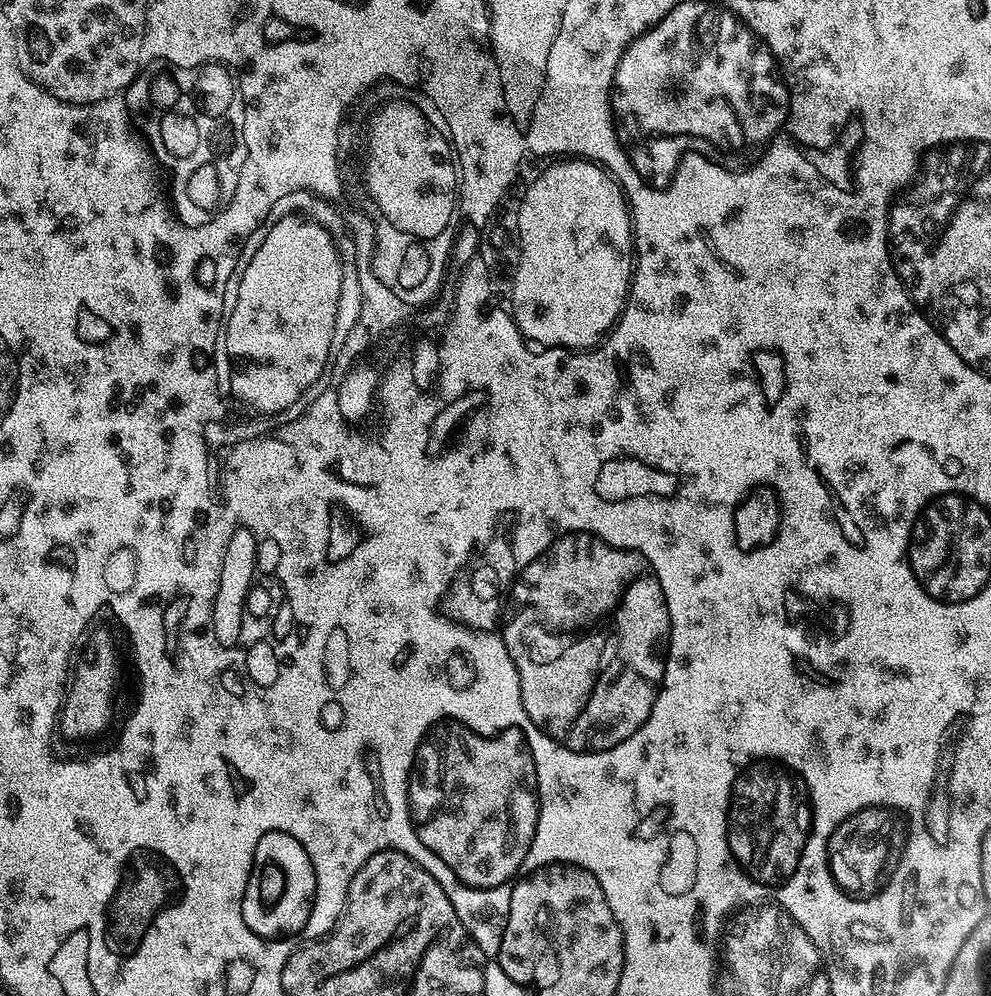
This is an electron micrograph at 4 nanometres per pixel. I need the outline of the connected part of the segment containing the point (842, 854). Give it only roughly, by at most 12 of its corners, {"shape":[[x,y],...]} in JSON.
{"shape":[[860,804],[824,836],[844,900],[880,900],[904,868],[912,812]]}

